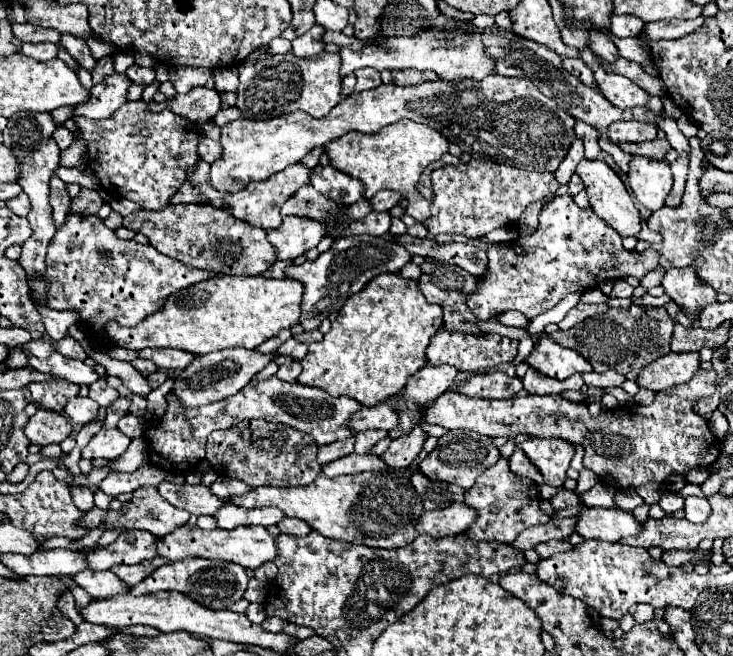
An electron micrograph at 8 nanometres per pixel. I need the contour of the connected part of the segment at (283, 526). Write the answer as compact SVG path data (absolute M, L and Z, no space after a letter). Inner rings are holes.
M283 518L283 520L279 520L277 528L283 534L293 534L293 536L307 536L311 532L311 528L305 522L295 520L295 518Z

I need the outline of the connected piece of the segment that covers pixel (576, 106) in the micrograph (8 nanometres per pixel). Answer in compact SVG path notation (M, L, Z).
M491 26L491 30L485 30L481 34L481 38L485 44L485 52L497 56L497 74L529 78L545 96L555 98L555 102L561 110L569 112L575 120L581 120L581 122L597 128L601 134L599 140L607 138L607 126L615 120L645 120L651 124L657 122L657 118L651 112L645 112L645 108L619 110L617 106L609 104L609 100L605 100L599 92L595 92L593 88L585 86L579 78L569 74L561 66L561 56L557 56L555 52L549 52L549 48L545 48L541 44L533 44L531 40L521 40L519 36L513 36L513 32L501 30L497 26Z

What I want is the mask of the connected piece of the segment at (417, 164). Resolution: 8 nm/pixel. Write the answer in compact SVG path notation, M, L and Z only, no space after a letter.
M401 120L393 126L381 128L377 134L361 134L361 132L347 132L345 136L325 144L325 154L331 160L331 166L345 172L351 178L357 178L365 186L365 198L373 198L379 190L397 190L409 196L411 216L425 224L429 220L429 202L417 192L417 182L421 172L435 160L439 160L449 150L447 140L433 128L425 124L417 124L413 120Z

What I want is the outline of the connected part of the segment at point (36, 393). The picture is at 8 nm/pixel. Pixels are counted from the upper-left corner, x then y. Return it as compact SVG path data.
M47 380L47 382L33 382L27 386L27 390L35 404L47 410L63 412L67 400L77 396L79 386L67 380Z

